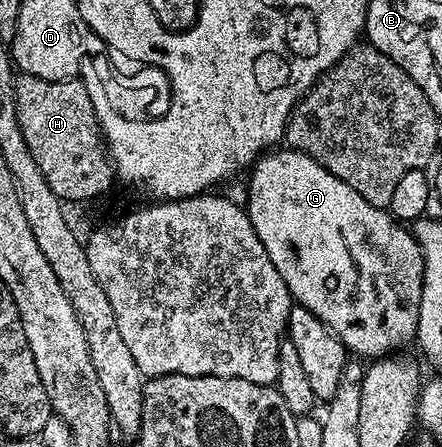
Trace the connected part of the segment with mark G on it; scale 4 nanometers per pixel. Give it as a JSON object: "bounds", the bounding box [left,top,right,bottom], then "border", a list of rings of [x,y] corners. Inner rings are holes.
{"bounds":[245,150,423,358],"border":[[[294,150],[279,151],[268,151],[260,156],[250,169],[249,177],[251,176],[251,180],[249,179],[249,191],[245,207],[247,217],[253,222],[253,228],[257,230],[257,236],[261,238],[269,258],[273,258],[273,266],[277,266],[277,274],[281,274],[281,278],[285,278],[285,286],[289,286],[292,301],[298,307],[317,314],[317,318],[321,318],[321,322],[325,322],[325,326],[329,326],[329,330],[333,330],[333,334],[337,334],[337,338],[341,338],[341,342],[347,347],[348,353],[354,354],[356,357],[386,358],[403,350],[399,348],[407,348],[410,344],[412,347],[416,343],[415,331],[419,317],[421,290],[423,289],[423,255],[421,254],[421,246],[415,241],[414,235],[408,229],[406,232],[403,229],[406,227],[395,219],[389,211],[377,206],[369,206],[369,202],[365,202],[365,198],[361,198],[361,194],[357,194],[357,190],[353,190],[353,186],[349,186],[345,182],[341,182],[341,178],[329,174],[329,170],[325,170],[325,166],[313,162],[313,158]]]}

